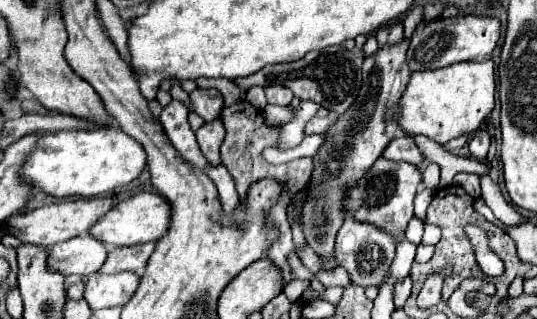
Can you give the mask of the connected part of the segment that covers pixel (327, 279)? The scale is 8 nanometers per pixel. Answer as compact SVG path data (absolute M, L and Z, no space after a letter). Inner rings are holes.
M342 266L336 268L332 274L328 274L328 272L318 272L316 276L318 276L318 280L320 280L326 288L328 288L328 286L342 286L342 288L346 288L348 284L352 284L350 274L348 274Z

